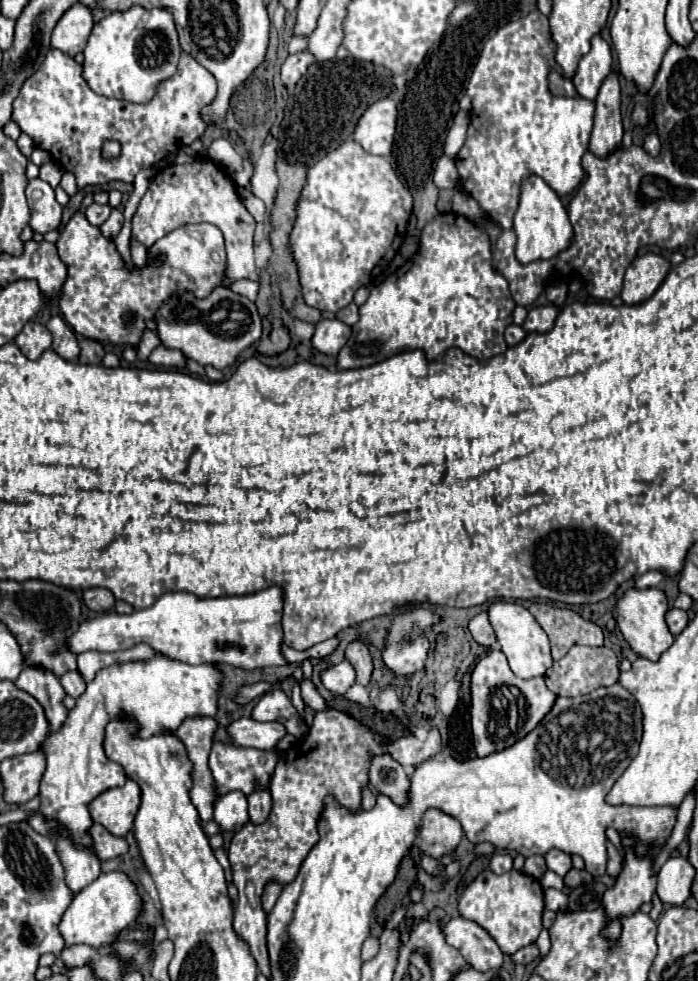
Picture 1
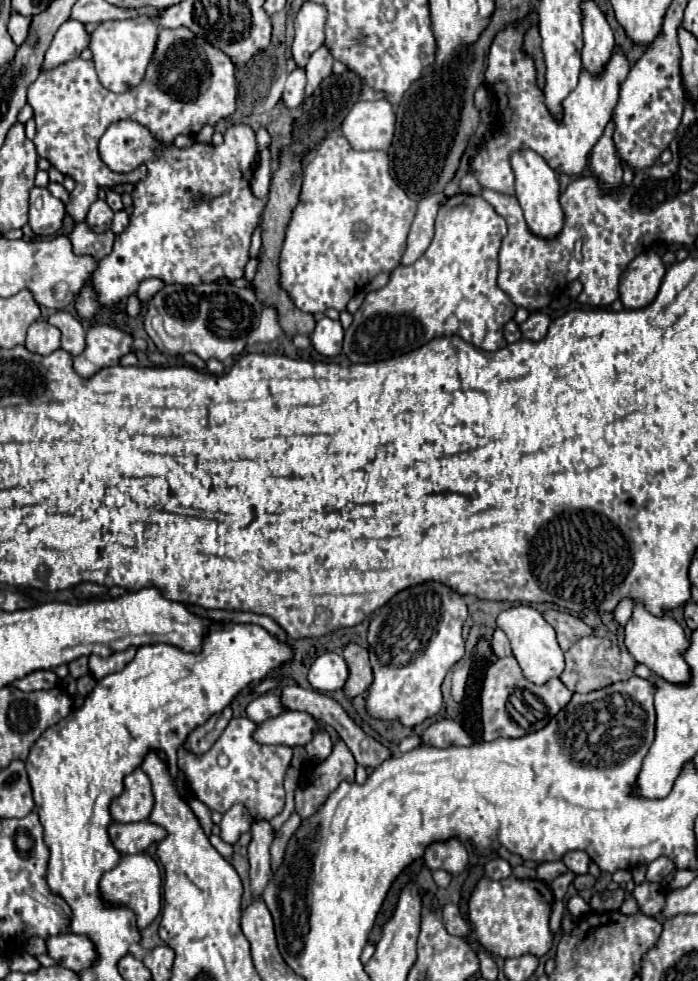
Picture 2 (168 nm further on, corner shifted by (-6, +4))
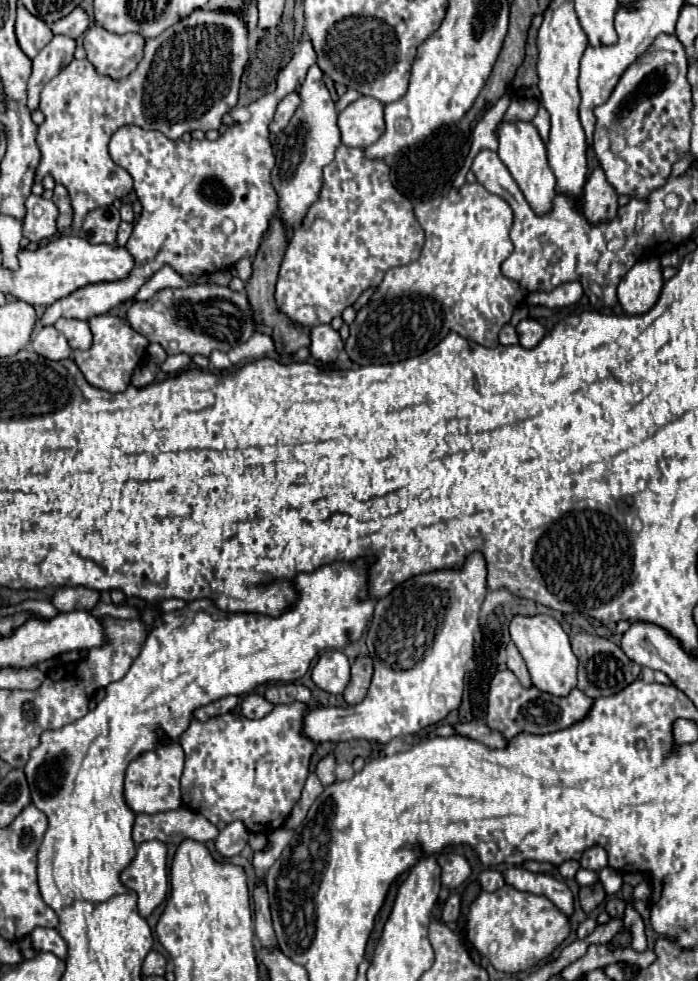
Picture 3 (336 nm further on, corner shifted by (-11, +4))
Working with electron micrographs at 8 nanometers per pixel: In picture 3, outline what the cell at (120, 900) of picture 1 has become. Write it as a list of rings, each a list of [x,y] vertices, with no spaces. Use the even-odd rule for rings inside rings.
[[[159,840],[143,842],[133,862],[121,872],[121,884],[139,896],[139,914],[147,918],[167,896],[167,846]]]

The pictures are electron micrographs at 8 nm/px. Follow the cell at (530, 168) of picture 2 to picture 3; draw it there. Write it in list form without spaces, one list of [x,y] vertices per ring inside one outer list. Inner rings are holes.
[[[517,122],[517,124],[501,124],[499,126],[499,158],[503,164],[509,168],[511,176],[519,184],[525,200],[533,208],[535,214],[543,216],[551,212],[553,208],[553,198],[555,198],[555,186],[557,182],[553,180],[553,172],[547,164],[547,152],[541,136],[533,128],[531,122]]]

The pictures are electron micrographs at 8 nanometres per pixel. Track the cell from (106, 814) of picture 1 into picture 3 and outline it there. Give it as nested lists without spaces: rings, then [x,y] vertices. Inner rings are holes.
[[[167,742],[159,746],[157,750],[141,754],[137,760],[133,760],[125,774],[125,802],[127,806],[139,814],[157,814],[167,810],[179,810],[181,808],[181,790],[179,790],[179,778],[183,772],[183,750],[179,742]]]

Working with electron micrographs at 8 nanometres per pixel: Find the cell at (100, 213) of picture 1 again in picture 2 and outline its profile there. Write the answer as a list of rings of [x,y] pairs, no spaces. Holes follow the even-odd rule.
[[[96,200],[96,202],[90,206],[90,210],[88,210],[86,226],[88,226],[88,230],[100,234],[100,232],[110,230],[110,226],[112,226],[112,218],[114,218],[112,208],[110,208],[104,200]]]

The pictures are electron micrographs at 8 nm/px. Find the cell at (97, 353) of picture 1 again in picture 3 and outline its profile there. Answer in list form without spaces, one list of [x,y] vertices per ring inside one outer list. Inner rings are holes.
[[[101,314],[93,316],[89,320],[91,332],[93,332],[93,346],[87,352],[75,352],[73,360],[83,372],[85,380],[101,390],[107,392],[123,392],[127,384],[131,382],[131,372],[137,364],[141,364],[141,358],[145,356],[145,348],[149,340],[135,332],[125,320],[111,316],[111,314]]]

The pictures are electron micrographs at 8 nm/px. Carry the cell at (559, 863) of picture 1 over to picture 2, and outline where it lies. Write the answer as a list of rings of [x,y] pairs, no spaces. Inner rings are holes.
[[[572,850],[572,852],[566,852],[564,854],[562,862],[574,874],[586,874],[588,872],[588,866],[590,866],[590,856],[586,852],[582,852],[582,850]]]

